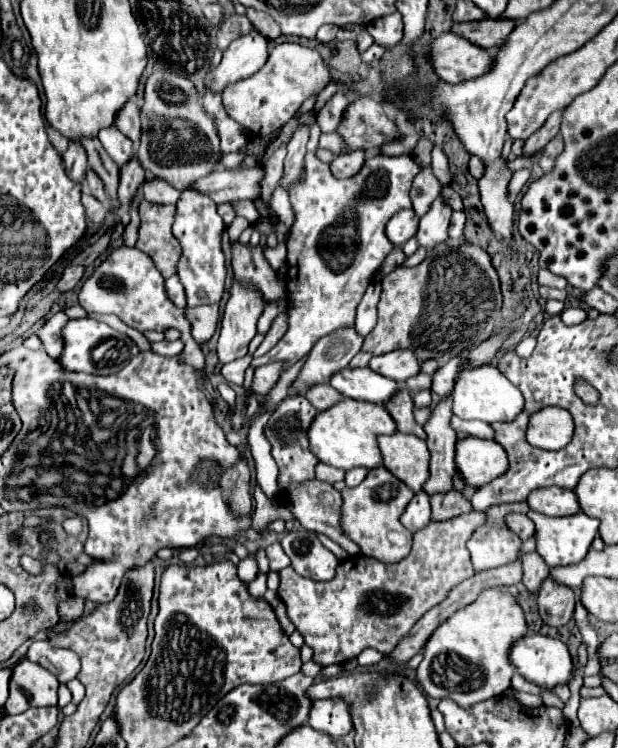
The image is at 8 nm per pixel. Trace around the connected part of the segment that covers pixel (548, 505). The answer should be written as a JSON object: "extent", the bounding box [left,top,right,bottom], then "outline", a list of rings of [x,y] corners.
{"extent":[527,486,580,516],"outline":[[[556,486],[534,490],[527,503],[531,510],[544,516],[572,516],[580,512],[580,504],[574,492]]]}

